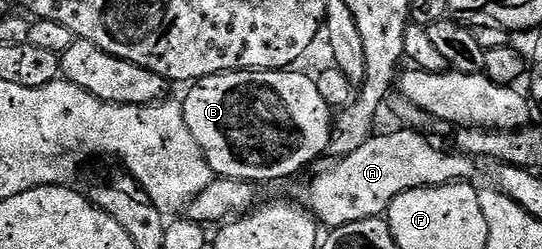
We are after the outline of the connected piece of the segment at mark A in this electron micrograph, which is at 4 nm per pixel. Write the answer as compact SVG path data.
M401 130L405 132L385 132L370 136L359 150L351 154L334 159L334 164L329 164L309 185L305 188L303 203L326 229L332 230L339 226L347 226L351 222L363 222L364 220L376 220L388 213L391 202L399 198L399 194L410 192L416 188L444 188L462 182L469 182L476 174L477 168L474 157L464 156L462 152L450 150L444 152L436 148L425 137L426 133L421 130Z

